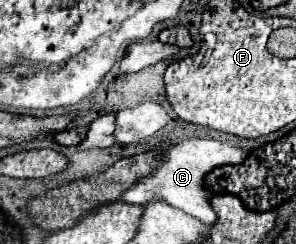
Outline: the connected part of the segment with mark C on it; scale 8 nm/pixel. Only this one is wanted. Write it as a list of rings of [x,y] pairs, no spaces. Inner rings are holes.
[[[184,140],[176,146],[170,146],[162,158],[162,162],[158,162],[156,170],[152,176],[142,178],[136,186],[132,186],[130,190],[126,190],[126,194],[122,196],[124,202],[132,202],[132,204],[150,204],[150,202],[168,202],[170,206],[198,218],[200,222],[214,226],[216,224],[216,214],[212,210],[210,198],[212,194],[206,190],[204,186],[204,178],[206,174],[210,174],[214,168],[218,166],[234,166],[234,164],[242,164],[246,158],[246,154],[230,144],[222,144],[218,140]]]

